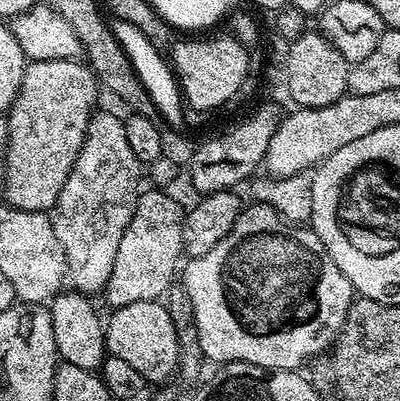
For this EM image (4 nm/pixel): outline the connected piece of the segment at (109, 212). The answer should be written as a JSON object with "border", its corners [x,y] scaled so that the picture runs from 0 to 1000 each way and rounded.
{"border":[[[240,279],[218,312],[218,334],[208,349],[200,382],[183,406],[180,424],[173,426],[170,444],[163,446],[160,464],[153,466],[150,484],[143,486],[133,519],[135,581],[243,581],[243,626],[165,626],[165,661],[170,698],[185,723],[210,736],[250,733],[280,691],[283,661],[293,646],[293,621],[303,616],[303,586],[313,586],[313,566],[338,534],[338,509],[348,501],[353,464],[348,464],[348,439],[363,424],[363,411],[338,389],[323,347],[313,337],[308,314],[310,294],[295,292],[288,282]]]}

